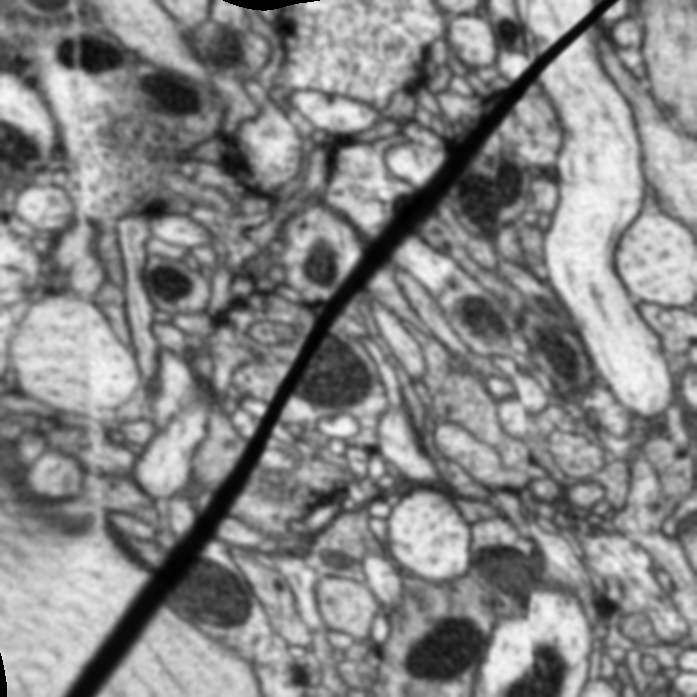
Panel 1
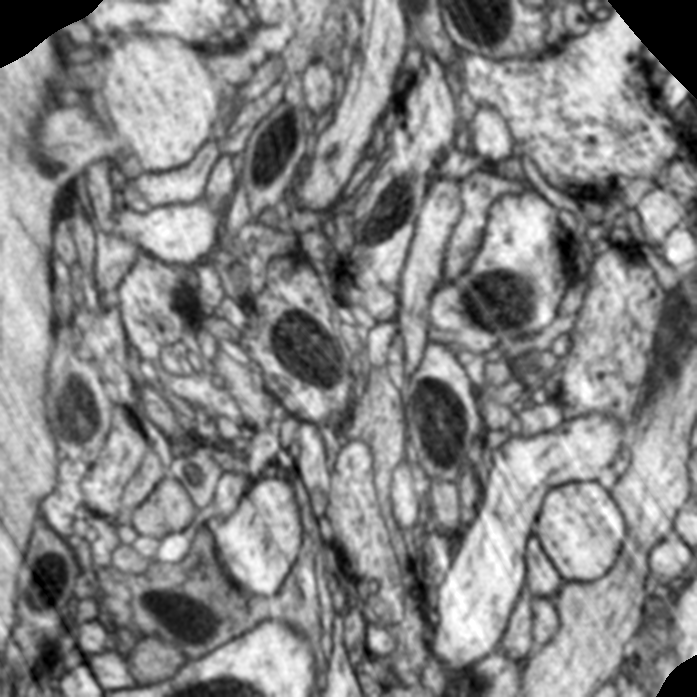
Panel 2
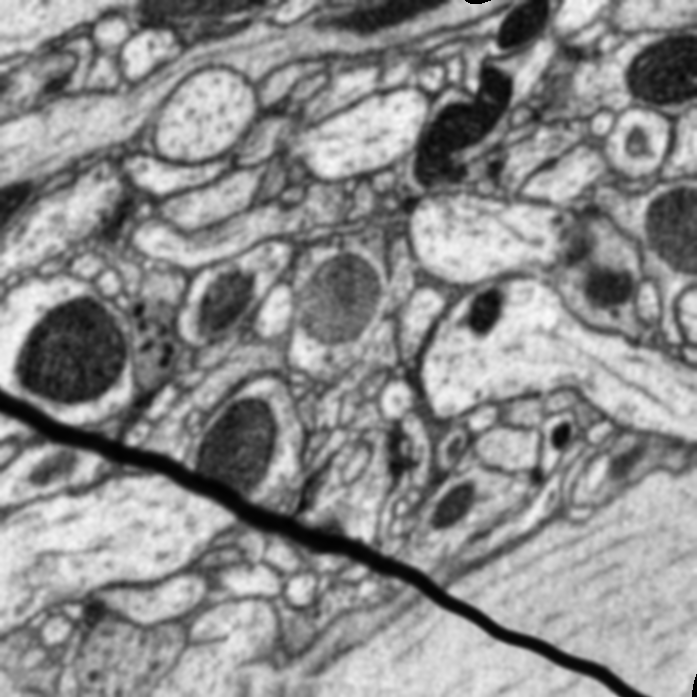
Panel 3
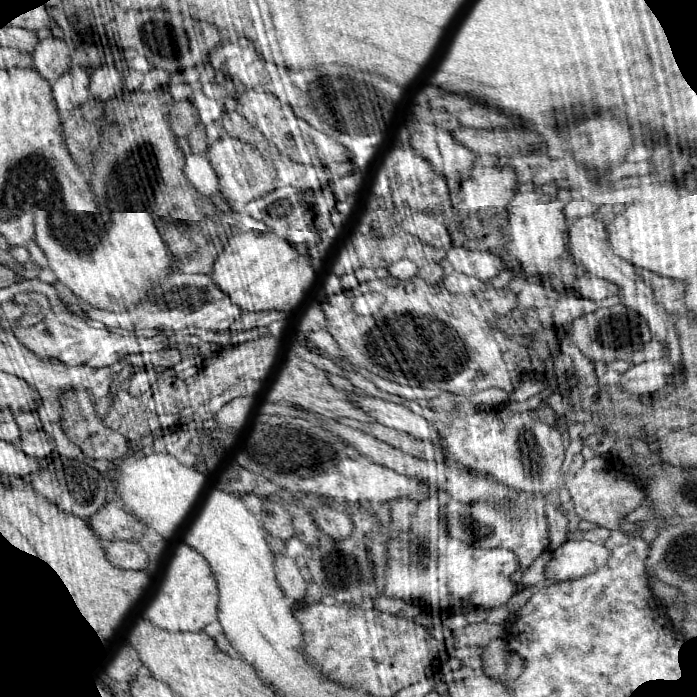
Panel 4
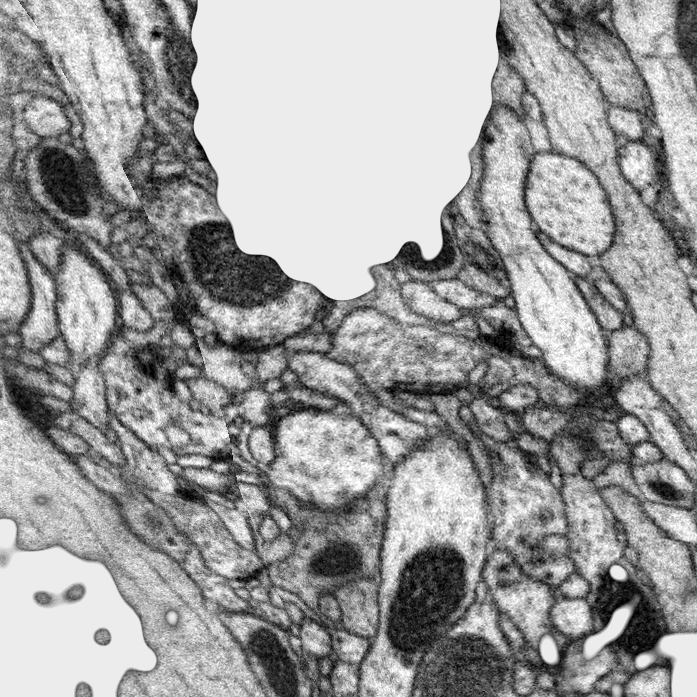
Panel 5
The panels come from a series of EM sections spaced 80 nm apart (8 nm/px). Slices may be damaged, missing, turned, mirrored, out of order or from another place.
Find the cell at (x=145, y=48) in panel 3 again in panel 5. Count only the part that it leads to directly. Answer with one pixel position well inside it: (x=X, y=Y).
(x=639, y=165)

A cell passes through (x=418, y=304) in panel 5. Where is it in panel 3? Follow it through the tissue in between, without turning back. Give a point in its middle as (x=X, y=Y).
(x=276, y=312)

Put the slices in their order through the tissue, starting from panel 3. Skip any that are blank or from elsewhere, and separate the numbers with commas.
3, 5, 2, 4, 1

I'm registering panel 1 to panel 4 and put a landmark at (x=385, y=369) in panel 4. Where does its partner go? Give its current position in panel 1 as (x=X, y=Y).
(x=370, y=368)

